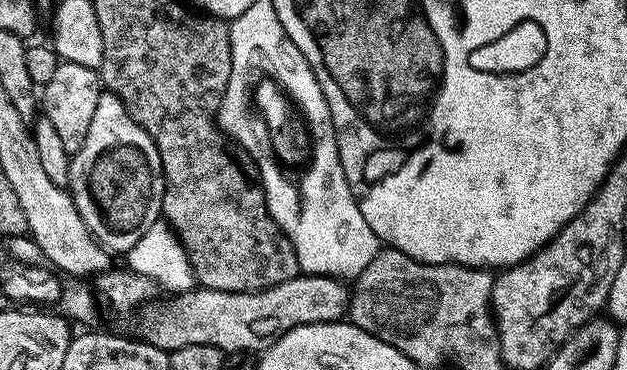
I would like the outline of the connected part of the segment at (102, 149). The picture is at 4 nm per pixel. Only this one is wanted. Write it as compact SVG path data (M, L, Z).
M104 92L96 100L96 112L92 115L91 126L88 127L88 137L80 152L72 155L70 180L80 220L84 220L99 246L107 251L129 252L136 240L140 240L140 236L144 236L144 232L148 232L148 228L152 228L152 224L162 218L162 197L166 181L162 175L160 152L152 136L148 136L148 132L144 132L144 128L140 128L140 124L132 120L128 108L124 108L115 94Z

